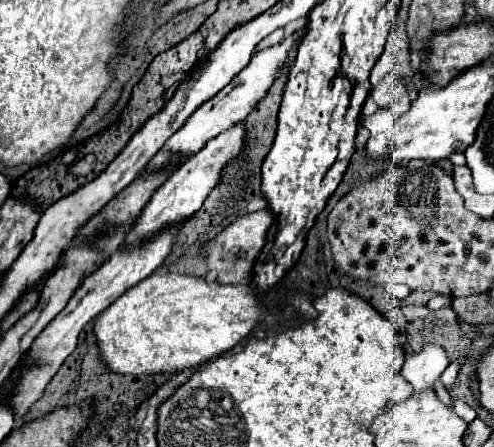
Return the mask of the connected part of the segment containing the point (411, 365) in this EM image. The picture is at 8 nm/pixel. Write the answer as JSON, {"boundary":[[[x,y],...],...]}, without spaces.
{"boundary":[[[426,345],[418,355],[406,357],[402,377],[414,387],[414,391],[424,391],[434,387],[448,363],[446,353],[438,345]]]}

